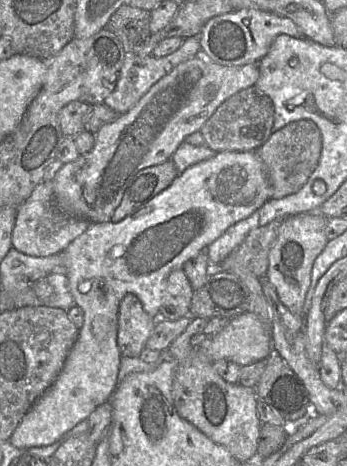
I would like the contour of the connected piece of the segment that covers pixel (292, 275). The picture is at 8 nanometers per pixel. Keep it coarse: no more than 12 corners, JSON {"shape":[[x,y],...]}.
{"shape":[[317,211],[286,217],[267,278],[301,317],[313,263],[329,241]]}

